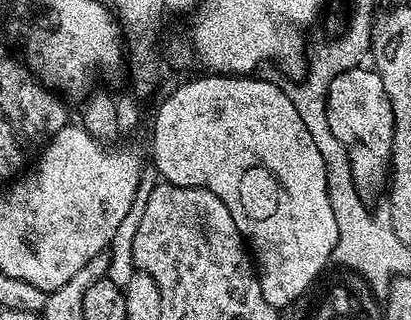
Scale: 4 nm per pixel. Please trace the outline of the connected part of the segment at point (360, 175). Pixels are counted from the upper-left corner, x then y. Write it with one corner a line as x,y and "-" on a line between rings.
359,66
347,72
335,75
329,82
330,92
325,93
327,110
332,121
332,134
340,140
350,159
352,176
358,186
378,184
382,175
387,175
391,167
391,152
393,150
394,110
389,96
385,93
380,74
373,67

